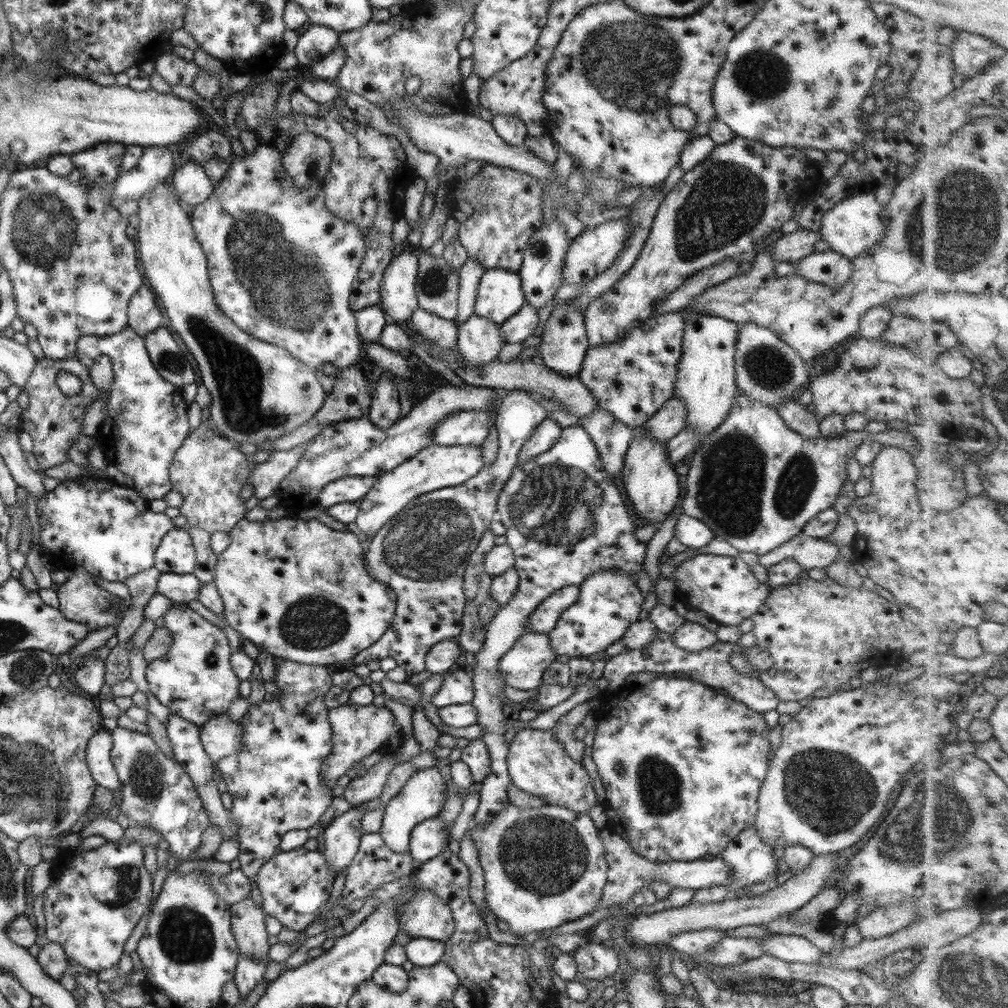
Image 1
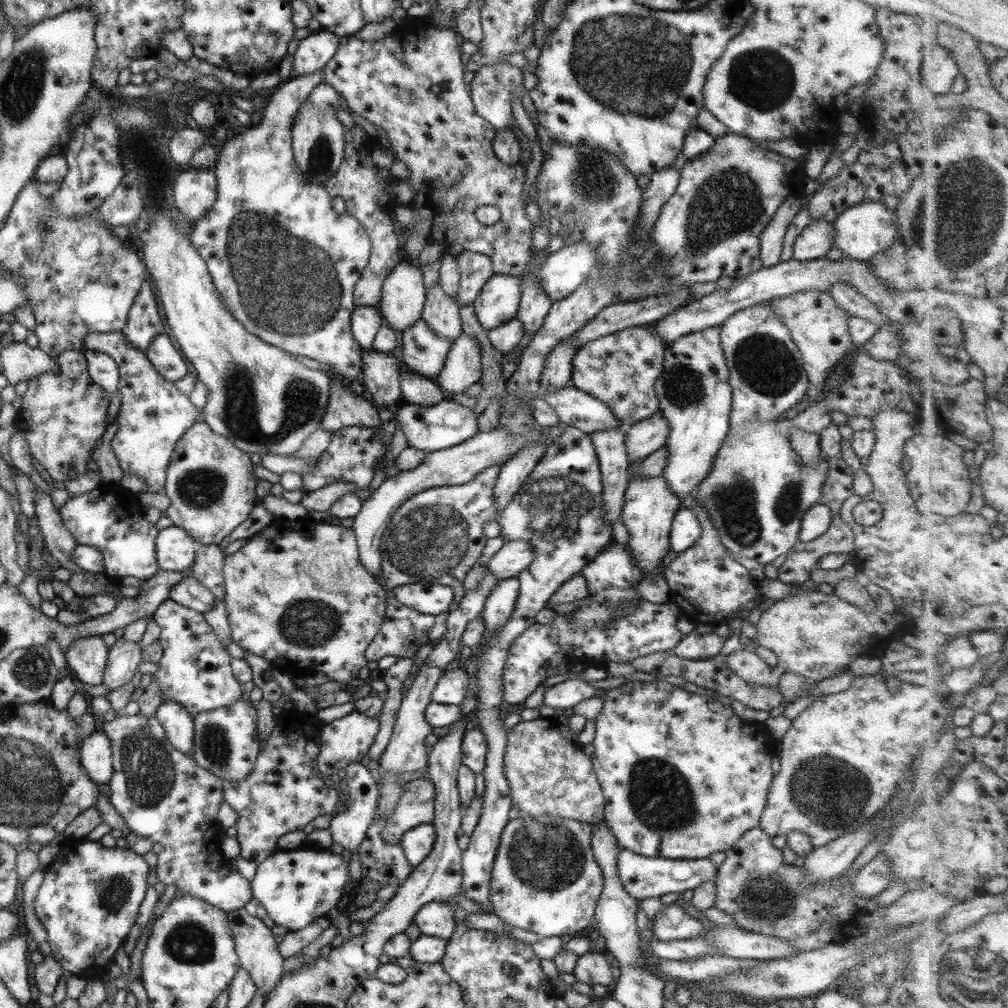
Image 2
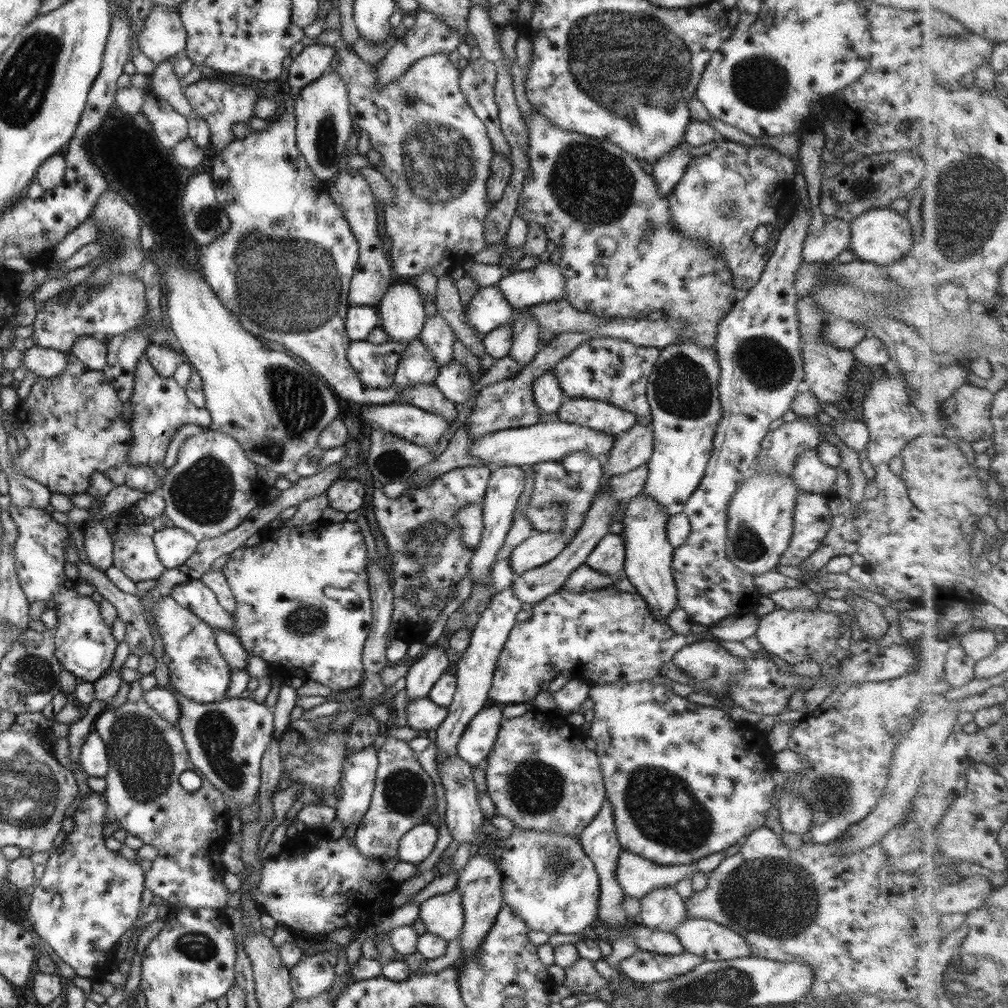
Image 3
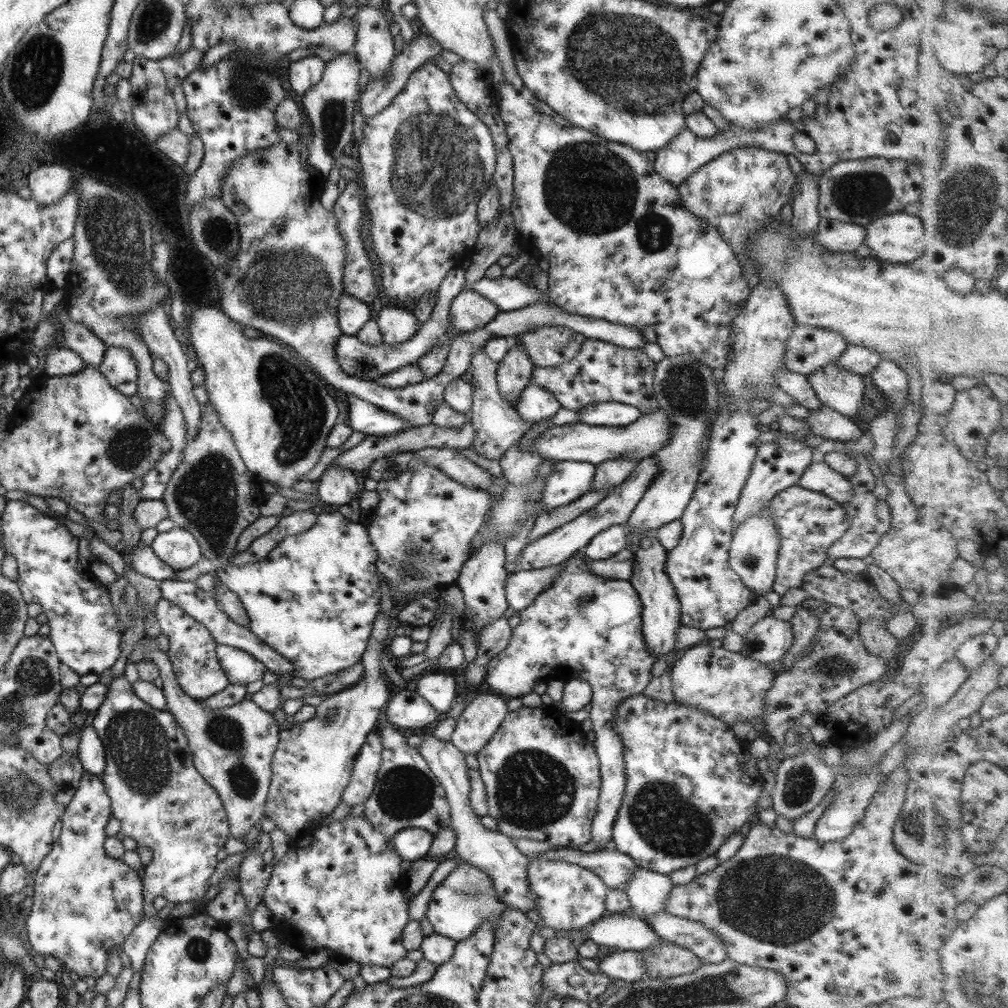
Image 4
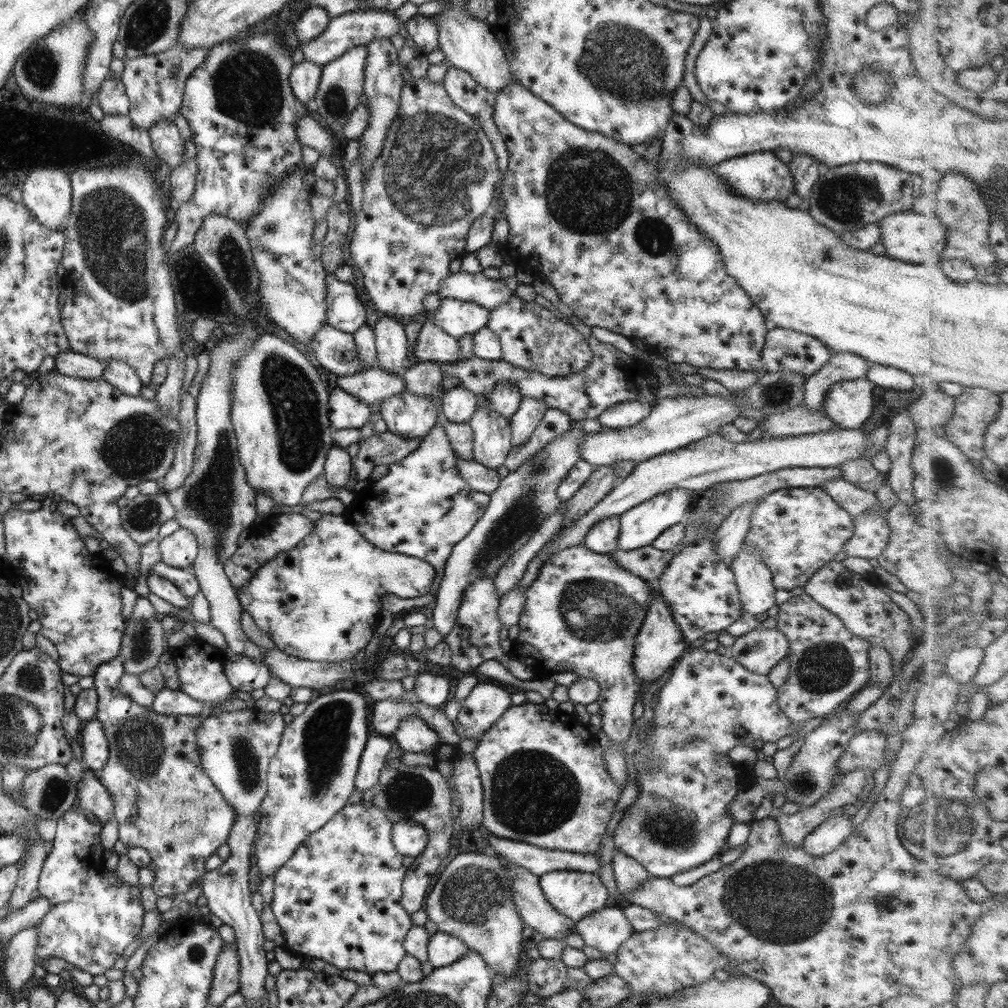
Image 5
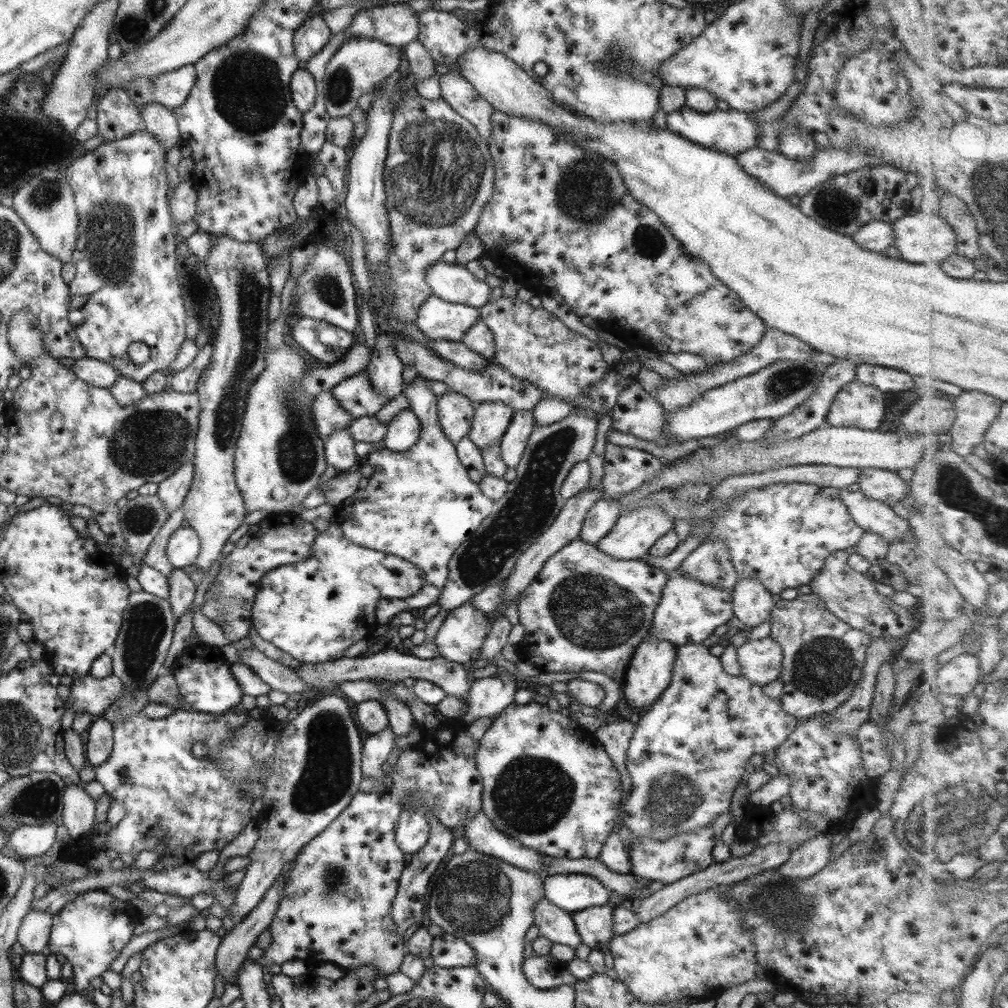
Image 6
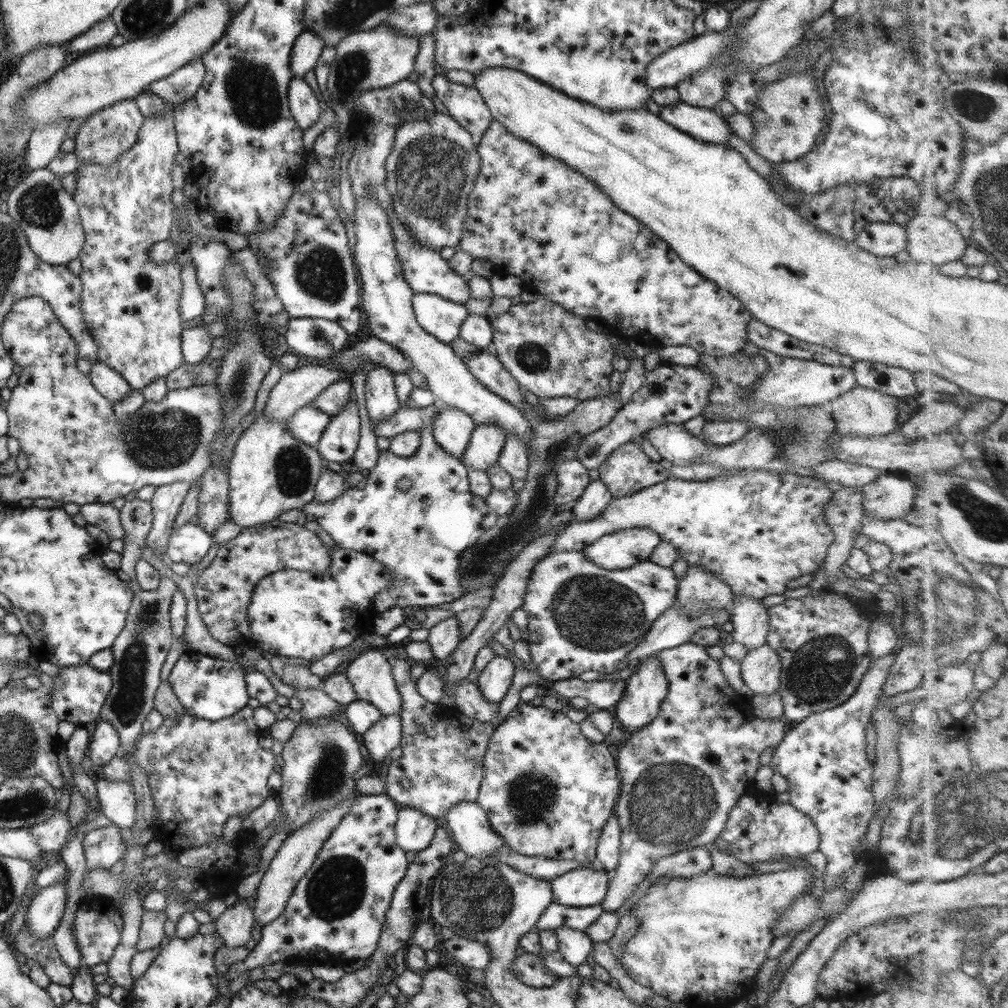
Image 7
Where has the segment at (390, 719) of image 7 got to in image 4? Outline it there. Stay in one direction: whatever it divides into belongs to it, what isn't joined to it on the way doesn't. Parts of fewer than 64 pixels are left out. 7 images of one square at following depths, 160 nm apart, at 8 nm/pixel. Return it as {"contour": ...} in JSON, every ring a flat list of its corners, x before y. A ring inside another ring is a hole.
{"contour":[[369,733,365,743,353,761,352,773,346,790,341,795,340,802,353,806,364,803,372,793,377,771,381,764,381,740,377,733]]}

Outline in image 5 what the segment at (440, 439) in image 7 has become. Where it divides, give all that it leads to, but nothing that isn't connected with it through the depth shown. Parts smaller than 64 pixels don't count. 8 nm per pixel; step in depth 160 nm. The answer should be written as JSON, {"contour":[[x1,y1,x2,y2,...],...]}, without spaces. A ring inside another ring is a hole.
{"contour":[[455,386,443,392,439,414,449,422,465,422,474,415,477,396,468,390]]}

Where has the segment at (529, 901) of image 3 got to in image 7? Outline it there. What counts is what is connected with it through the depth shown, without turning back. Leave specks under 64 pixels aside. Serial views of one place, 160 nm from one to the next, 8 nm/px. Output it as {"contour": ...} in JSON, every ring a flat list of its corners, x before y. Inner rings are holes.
{"contour":[[579,867,550,880,553,900,566,907,599,905,606,893,610,873,602,868]]}

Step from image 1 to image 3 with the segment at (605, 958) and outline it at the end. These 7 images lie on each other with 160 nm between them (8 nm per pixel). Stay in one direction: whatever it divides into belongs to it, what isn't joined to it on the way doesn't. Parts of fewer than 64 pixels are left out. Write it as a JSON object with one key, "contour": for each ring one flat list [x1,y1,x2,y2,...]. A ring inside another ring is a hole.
{"contour":[[580,957,571,966,564,968,564,980,562,983,571,992,581,994,595,994,601,987,610,987,603,977,597,974,593,964,589,960]]}

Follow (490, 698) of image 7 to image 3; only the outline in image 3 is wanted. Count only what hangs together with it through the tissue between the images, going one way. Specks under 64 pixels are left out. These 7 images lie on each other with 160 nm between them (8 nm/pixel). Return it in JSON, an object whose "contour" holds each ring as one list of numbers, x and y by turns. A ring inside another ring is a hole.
{"contour":[[489,703,465,726,455,746,456,756,471,766,485,762,495,743,502,719,501,707]]}

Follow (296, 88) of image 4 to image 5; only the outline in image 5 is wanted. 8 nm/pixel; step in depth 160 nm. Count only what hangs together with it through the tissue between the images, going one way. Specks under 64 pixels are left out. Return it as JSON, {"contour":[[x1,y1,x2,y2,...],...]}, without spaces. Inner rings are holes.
{"contour":[[304,60,295,63,288,76,289,86,294,97,303,105,310,106,319,84,321,69]]}

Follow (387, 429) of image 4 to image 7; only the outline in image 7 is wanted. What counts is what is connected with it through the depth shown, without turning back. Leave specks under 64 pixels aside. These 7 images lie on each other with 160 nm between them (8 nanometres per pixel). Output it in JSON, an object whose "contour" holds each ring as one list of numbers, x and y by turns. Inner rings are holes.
{"contour":[[307,404,298,408,286,420,286,431,295,440,307,446,314,446,318,443,320,434,330,418,328,414]]}

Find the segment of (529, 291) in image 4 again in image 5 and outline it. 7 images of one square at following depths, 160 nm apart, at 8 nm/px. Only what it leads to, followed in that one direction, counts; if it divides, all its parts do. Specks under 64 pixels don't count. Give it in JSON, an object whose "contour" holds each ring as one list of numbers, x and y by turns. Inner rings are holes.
{"contour":[[457,272,449,274,443,281,438,282,436,296,439,299,452,298,463,302,472,302,490,311,498,304,508,301,513,292,501,280,493,281,483,274,467,274]]}

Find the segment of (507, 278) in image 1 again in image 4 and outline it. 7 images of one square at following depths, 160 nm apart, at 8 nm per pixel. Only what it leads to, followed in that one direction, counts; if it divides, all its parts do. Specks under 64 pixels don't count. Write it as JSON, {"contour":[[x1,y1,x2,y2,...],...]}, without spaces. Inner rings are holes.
{"contour":[[465,288,455,294,448,308,450,324,461,333,483,328,497,313,494,304]]}

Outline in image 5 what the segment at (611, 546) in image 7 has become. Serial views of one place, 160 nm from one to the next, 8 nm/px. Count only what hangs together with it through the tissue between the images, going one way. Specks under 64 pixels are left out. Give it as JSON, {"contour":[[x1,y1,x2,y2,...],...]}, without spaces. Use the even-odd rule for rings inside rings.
{"contour":[[674,488,663,494,657,494,645,502,640,502,619,516,619,532,616,538,616,549,635,550,642,546,649,546,666,528,679,523,683,512,690,507,693,492,684,488]]}

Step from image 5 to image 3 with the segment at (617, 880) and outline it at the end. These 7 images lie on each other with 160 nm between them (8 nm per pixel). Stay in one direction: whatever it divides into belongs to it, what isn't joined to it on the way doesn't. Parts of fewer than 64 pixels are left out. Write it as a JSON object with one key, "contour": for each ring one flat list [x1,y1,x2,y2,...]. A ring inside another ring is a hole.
{"contour":[[664,886,646,892,638,899,640,909,636,921,656,931,672,932,679,923,687,920,683,899,673,886]]}

